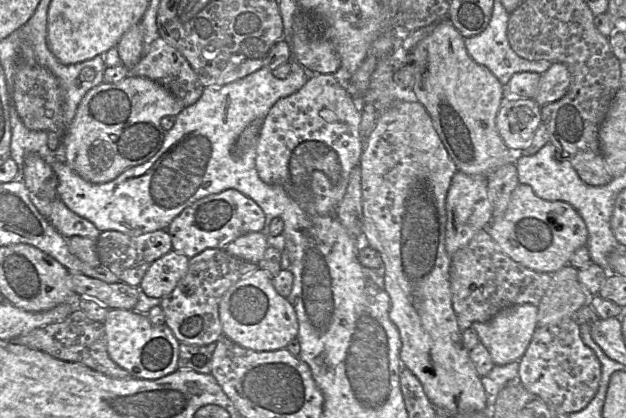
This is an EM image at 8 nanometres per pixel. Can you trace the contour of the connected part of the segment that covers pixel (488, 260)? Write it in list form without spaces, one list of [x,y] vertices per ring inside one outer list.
[[[481,229],[453,256],[450,268],[452,304],[459,328],[463,332],[476,322],[488,322],[510,306],[538,306],[549,287],[552,274],[528,269],[507,256],[487,229]]]

